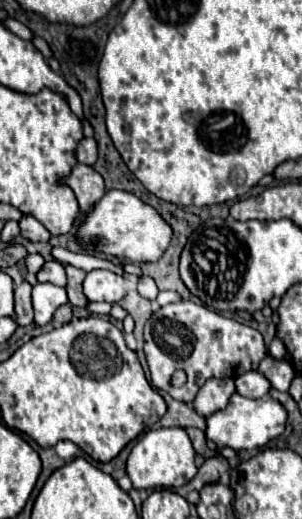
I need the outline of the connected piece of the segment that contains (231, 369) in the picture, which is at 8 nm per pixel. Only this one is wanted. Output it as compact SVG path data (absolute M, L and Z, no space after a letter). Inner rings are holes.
M179 301L161 307L147 321L145 355L149 373L153 377L153 387L157 387L159 391L167 391L177 401L191 403L199 387L209 377L235 377L245 371L257 369L259 361L267 355L267 347L257 329L223 317L221 313L201 307L193 301ZM177 369L185 371L187 381L175 387L171 383L171 377Z

